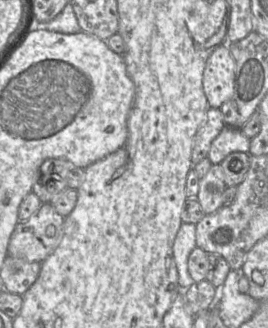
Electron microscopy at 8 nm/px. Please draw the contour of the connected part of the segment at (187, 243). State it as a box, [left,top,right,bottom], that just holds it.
[173,223,196,291]

